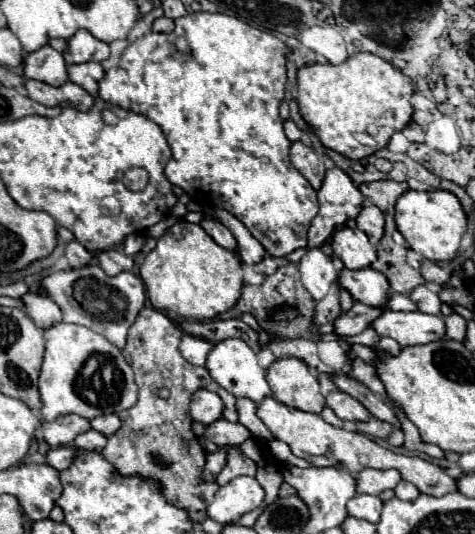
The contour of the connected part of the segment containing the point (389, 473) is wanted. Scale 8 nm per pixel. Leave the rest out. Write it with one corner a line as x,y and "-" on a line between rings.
363,468
355,476
357,494
379,494
387,488
395,488
401,480
399,470
375,470
375,468

